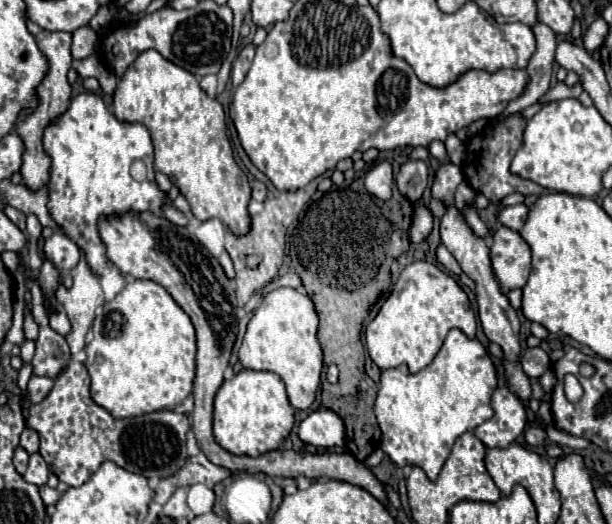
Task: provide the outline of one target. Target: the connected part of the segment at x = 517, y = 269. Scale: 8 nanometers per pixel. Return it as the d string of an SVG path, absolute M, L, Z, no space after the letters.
M499 226L493 234L491 264L505 294L513 288L523 288L531 274L531 248L527 248L519 232Z

